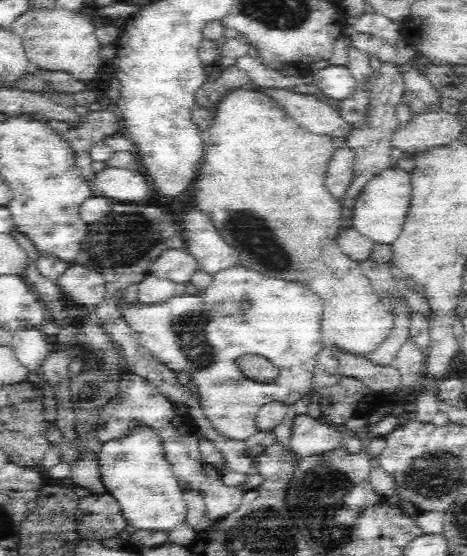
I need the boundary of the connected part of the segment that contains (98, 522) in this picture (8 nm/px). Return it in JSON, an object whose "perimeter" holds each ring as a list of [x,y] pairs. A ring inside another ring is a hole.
{"perimeter":[[[109,493],[81,498],[76,522],[81,539],[116,538],[128,526],[118,500]]]}

